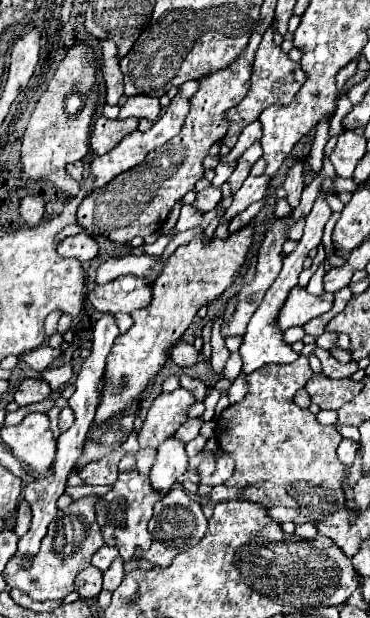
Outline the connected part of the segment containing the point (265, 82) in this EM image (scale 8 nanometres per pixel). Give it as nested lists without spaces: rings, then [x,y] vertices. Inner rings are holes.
[[[269,28],[265,34],[263,34],[263,40],[255,52],[255,60],[253,60],[253,72],[251,72],[251,86],[249,86],[249,92],[247,96],[233,108],[229,108],[225,112],[225,120],[229,122],[229,130],[223,138],[223,144],[233,148],[241,130],[251,124],[255,118],[259,118],[259,114],[271,106],[271,104],[281,104],[281,106],[287,106],[289,100],[293,100],[293,96],[299,92],[299,88],[303,86],[305,82],[305,72],[301,70],[301,64],[299,62],[293,62],[275,42],[273,42],[273,30]]]

